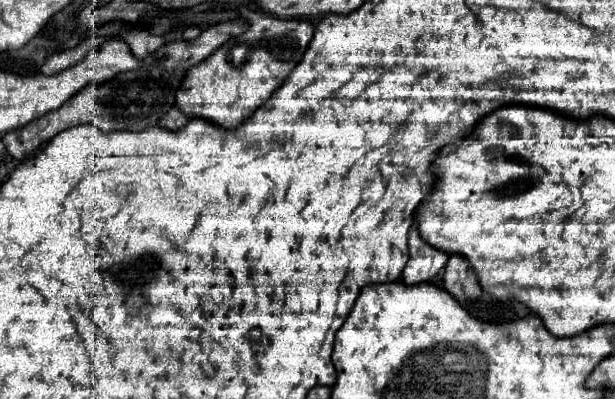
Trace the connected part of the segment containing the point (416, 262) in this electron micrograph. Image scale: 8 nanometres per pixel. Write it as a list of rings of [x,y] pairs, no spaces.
[[[413,222],[411,230],[409,230],[409,262],[403,270],[403,280],[405,284],[421,284],[421,282],[429,282],[437,276],[437,272],[447,264],[447,254],[437,250],[435,246],[427,244],[419,230],[417,230],[417,222]]]

